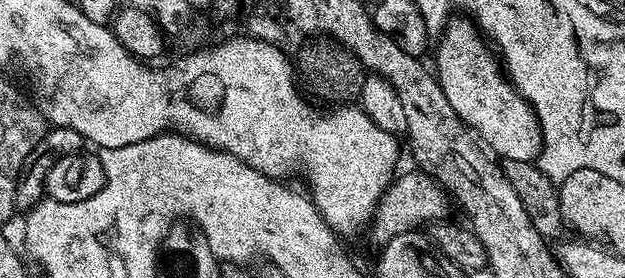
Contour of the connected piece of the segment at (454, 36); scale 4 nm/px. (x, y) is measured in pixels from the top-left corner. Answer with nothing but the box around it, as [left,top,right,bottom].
[434,17,540,162]

